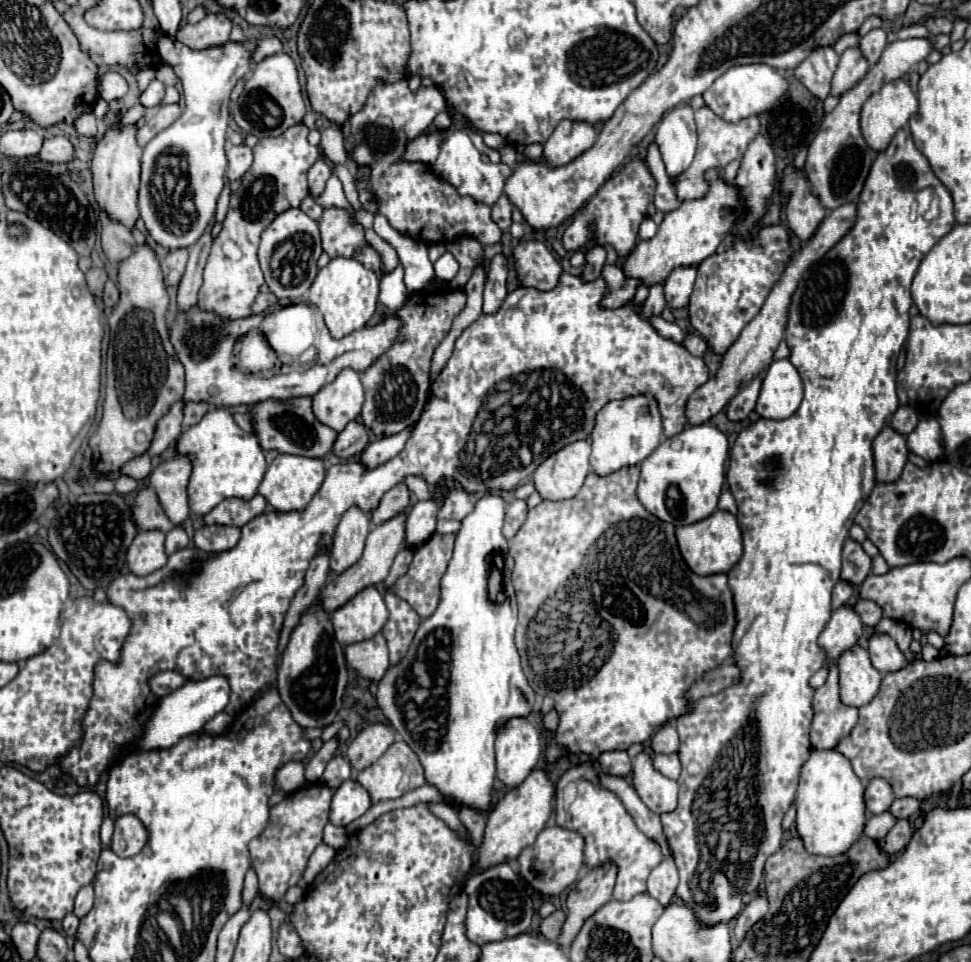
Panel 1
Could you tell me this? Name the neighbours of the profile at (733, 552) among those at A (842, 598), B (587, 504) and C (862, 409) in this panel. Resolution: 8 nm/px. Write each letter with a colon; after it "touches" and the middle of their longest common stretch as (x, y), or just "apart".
A: apart
B: touches (686, 562)
C: touches (741, 542)

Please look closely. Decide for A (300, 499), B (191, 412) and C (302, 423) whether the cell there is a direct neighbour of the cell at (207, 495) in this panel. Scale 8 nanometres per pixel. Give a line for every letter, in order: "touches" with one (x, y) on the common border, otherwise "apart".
A: touches (262, 477)
B: touches (199, 421)
C: touches (258, 442)

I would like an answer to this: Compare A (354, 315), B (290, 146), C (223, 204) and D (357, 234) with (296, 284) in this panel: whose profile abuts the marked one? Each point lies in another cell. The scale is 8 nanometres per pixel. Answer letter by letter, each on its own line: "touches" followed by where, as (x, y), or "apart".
A: touches (311, 283)
B: touches (260, 238)
C: apart
D: touches (320, 236)

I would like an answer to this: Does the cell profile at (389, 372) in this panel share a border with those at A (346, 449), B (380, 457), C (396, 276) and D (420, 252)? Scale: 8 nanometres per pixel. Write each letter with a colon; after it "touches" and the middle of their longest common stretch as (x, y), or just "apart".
A: touches (364, 424)
B: touches (398, 432)
C: touches (401, 305)
D: touches (423, 289)

